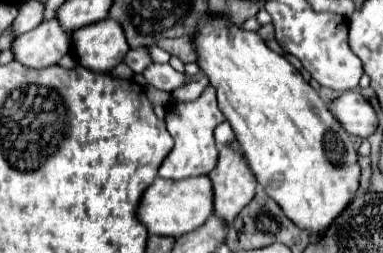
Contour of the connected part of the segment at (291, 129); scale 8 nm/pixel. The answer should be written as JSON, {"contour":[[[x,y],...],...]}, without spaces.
{"contour":[[[206,17],[196,29],[198,65],[208,75],[210,85],[218,93],[218,107],[230,121],[242,153],[268,197],[272,197],[294,225],[320,237],[332,225],[332,221],[352,203],[360,187],[358,153],[344,133],[342,125],[332,117],[332,111],[322,101],[316,89],[312,89],[280,53],[274,53],[266,43],[250,31],[244,31],[226,21]]]}

